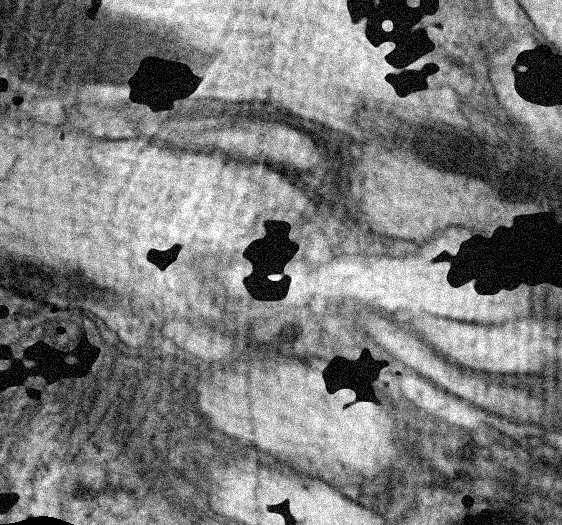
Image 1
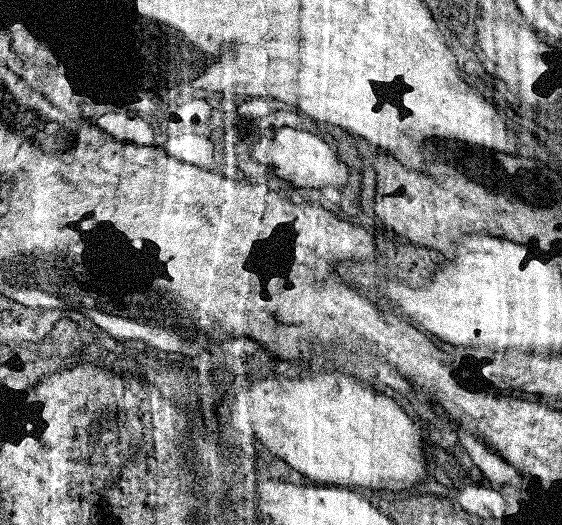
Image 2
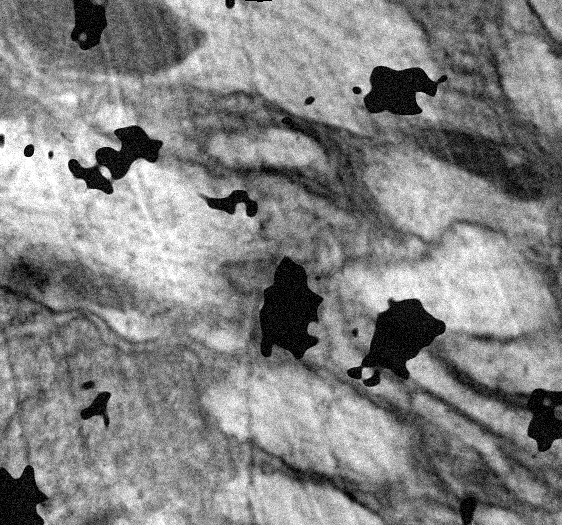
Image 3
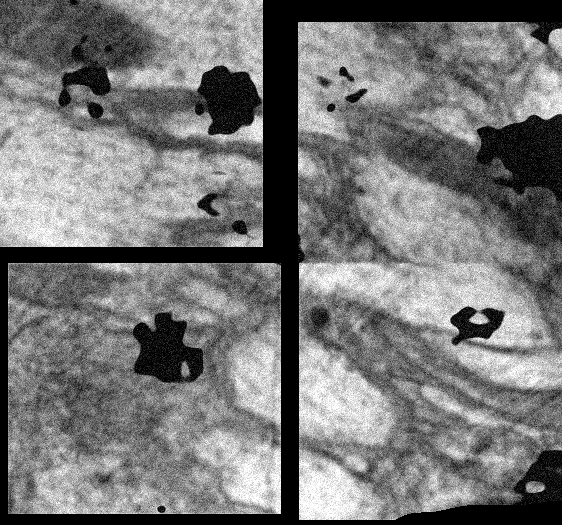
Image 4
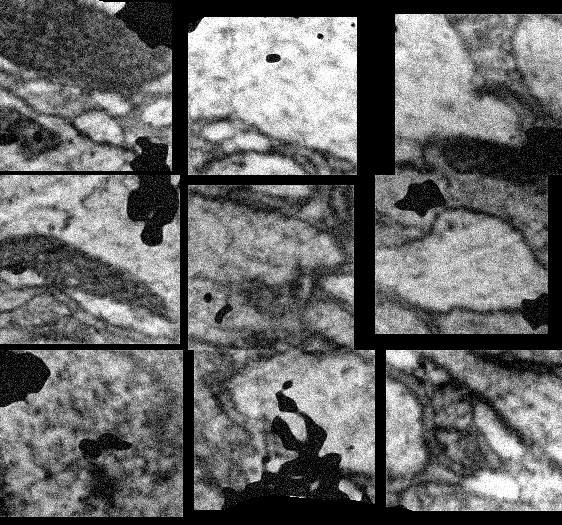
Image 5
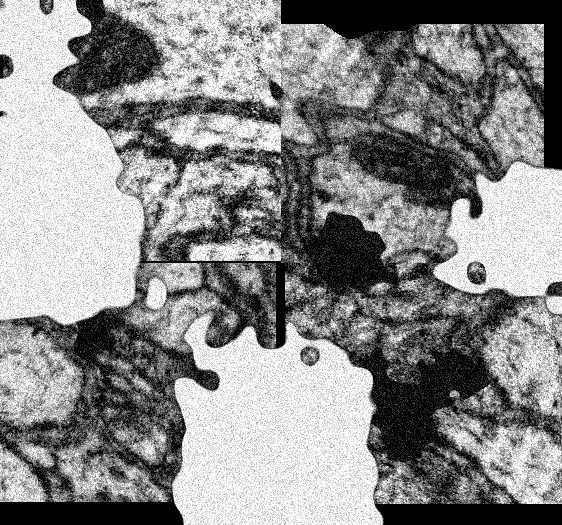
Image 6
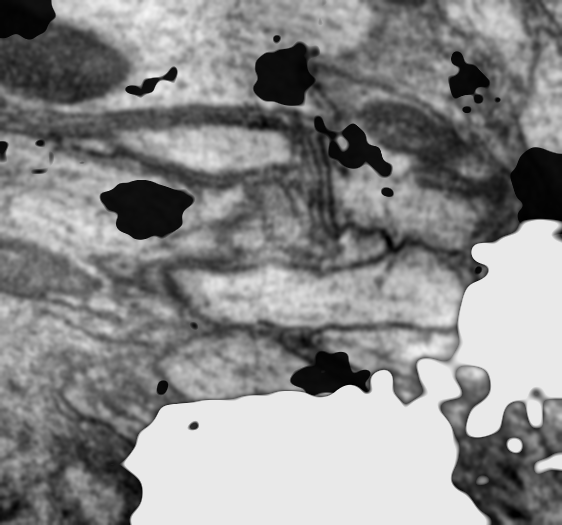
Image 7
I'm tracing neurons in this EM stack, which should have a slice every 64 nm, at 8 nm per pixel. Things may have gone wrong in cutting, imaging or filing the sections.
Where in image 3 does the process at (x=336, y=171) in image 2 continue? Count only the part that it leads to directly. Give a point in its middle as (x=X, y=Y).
(x=277, y=146)

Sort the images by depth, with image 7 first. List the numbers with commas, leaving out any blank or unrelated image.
7, 6, 4, 1, 3, 5, 2

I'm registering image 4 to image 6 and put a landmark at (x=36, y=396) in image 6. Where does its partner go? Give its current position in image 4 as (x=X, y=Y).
(x=337, y=408)

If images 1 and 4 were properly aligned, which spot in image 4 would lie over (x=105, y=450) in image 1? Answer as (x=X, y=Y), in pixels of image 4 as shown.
(x=124, y=441)

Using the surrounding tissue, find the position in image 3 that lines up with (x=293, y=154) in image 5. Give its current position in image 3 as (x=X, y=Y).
(x=315, y=131)

